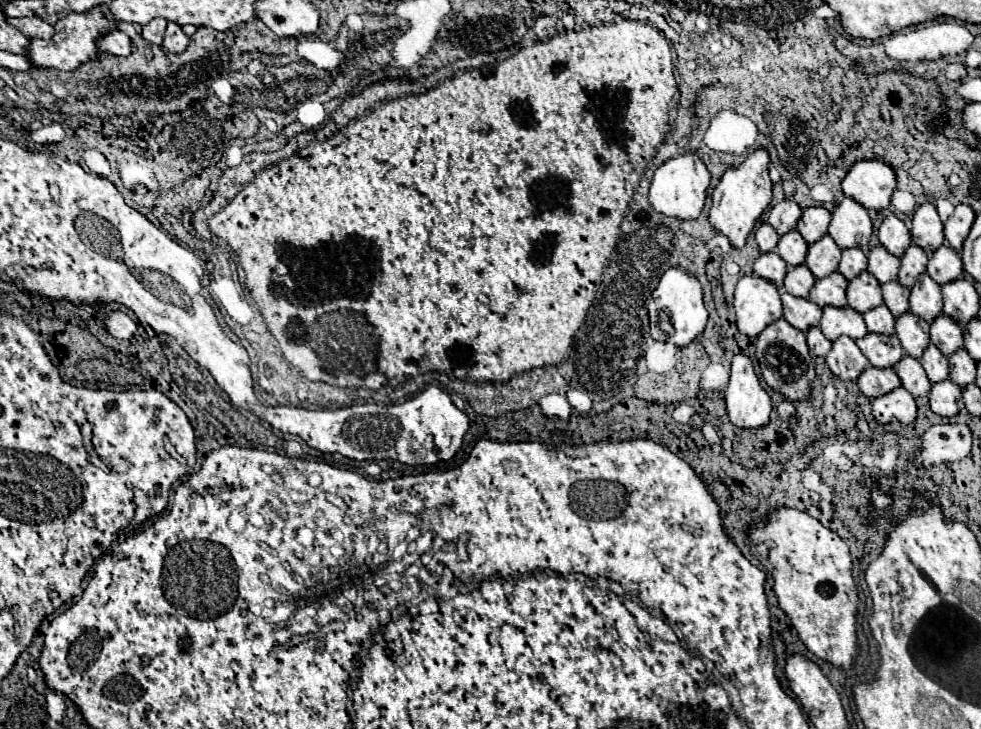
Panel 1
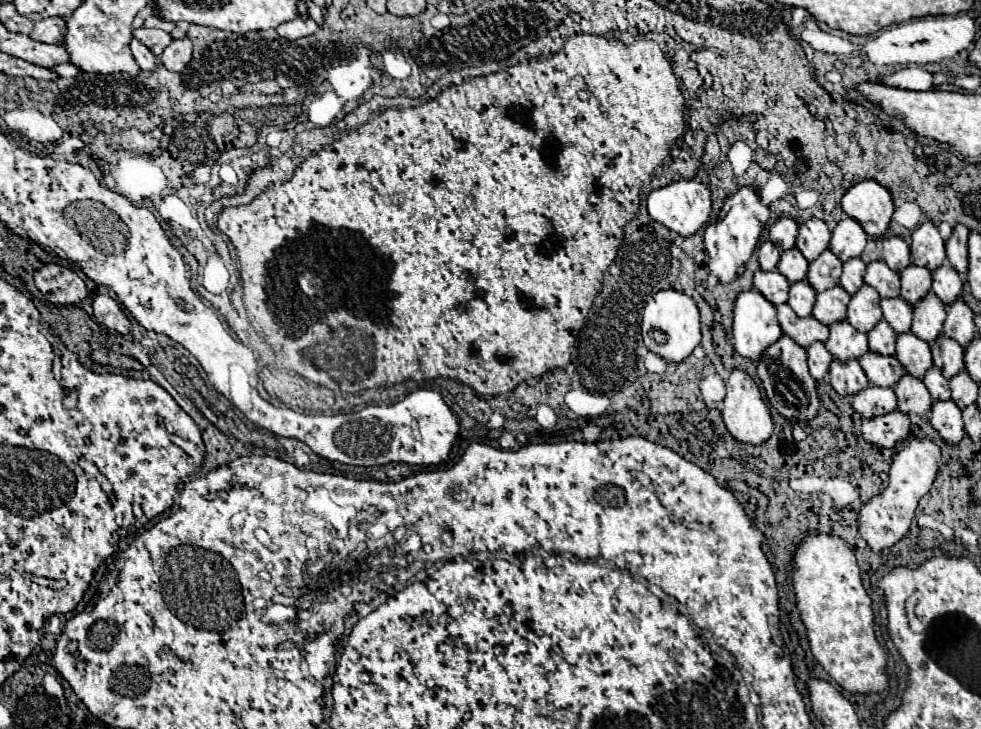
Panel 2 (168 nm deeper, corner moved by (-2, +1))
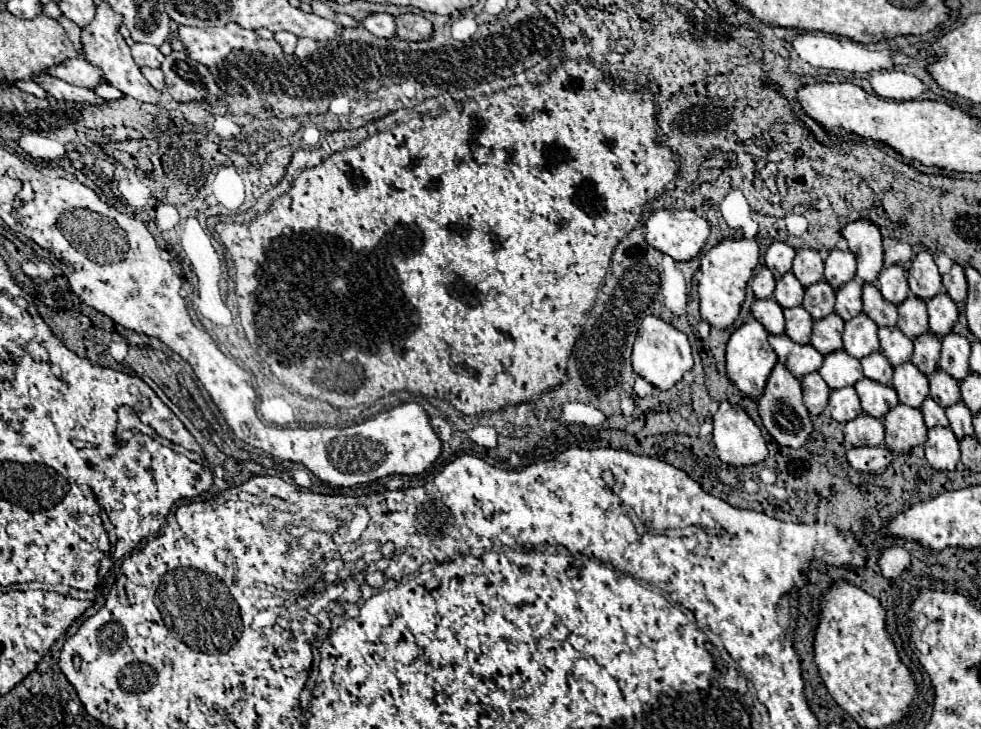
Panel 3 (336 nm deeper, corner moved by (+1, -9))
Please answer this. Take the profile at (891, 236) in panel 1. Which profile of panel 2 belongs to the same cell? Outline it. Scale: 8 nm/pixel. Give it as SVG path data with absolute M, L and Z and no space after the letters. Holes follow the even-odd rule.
M897 235L883 239L883 259L893 271L897 271L897 273L903 271L911 263L909 245L905 243L905 239L901 239Z

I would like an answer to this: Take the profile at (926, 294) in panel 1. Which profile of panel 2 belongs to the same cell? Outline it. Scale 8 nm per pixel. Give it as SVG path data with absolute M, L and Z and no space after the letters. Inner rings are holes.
M929 291L923 299L919 299L919 303L915 303L913 315L915 317L913 317L911 331L917 337L931 343L941 335L943 321L945 321L945 303L933 291Z

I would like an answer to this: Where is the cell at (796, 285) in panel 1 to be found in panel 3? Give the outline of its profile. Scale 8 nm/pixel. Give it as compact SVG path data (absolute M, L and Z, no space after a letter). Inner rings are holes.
M792 307L784 311L784 317L786 317L786 335L798 345L808 345L814 323L810 313L804 307Z

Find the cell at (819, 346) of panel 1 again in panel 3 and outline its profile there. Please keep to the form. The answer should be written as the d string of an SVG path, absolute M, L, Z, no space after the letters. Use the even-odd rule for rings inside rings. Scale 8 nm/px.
M810 373L802 379L802 391L804 391L804 405L808 413L820 415L828 405L828 397L830 397L830 389L826 381L818 373Z

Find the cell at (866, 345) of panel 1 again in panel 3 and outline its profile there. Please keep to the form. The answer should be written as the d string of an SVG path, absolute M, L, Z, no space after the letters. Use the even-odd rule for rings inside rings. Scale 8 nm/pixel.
M862 379L856 383L856 393L860 397L862 411L868 413L870 417L884 417L888 409L892 409L898 403L898 395L892 387L880 385L872 379Z

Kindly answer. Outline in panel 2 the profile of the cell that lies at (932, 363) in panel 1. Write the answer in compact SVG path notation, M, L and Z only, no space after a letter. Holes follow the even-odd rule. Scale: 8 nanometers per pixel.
M933 365L933 367L927 371L927 375L923 377L923 383L925 383L925 387L929 389L929 393L931 393L933 399L951 399L949 381L947 381L947 377L939 371L939 367Z

